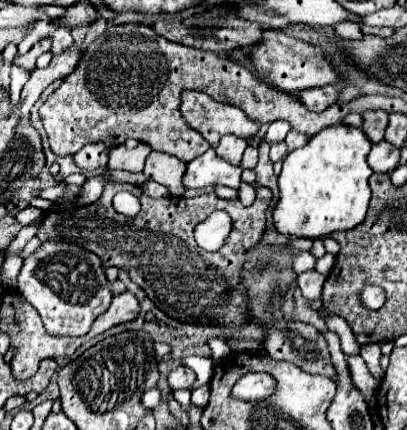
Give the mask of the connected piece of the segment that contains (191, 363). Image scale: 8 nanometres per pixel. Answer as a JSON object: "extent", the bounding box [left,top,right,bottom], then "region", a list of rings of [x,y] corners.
{"extent":[180,355,214,391],"region":[[[186,355],[180,359],[182,365],[194,369],[194,373],[198,375],[196,383],[192,385],[192,391],[202,387],[202,385],[208,385],[210,383],[210,377],[214,373],[214,361],[212,359],[206,359],[206,357],[198,357],[198,355]]]}

